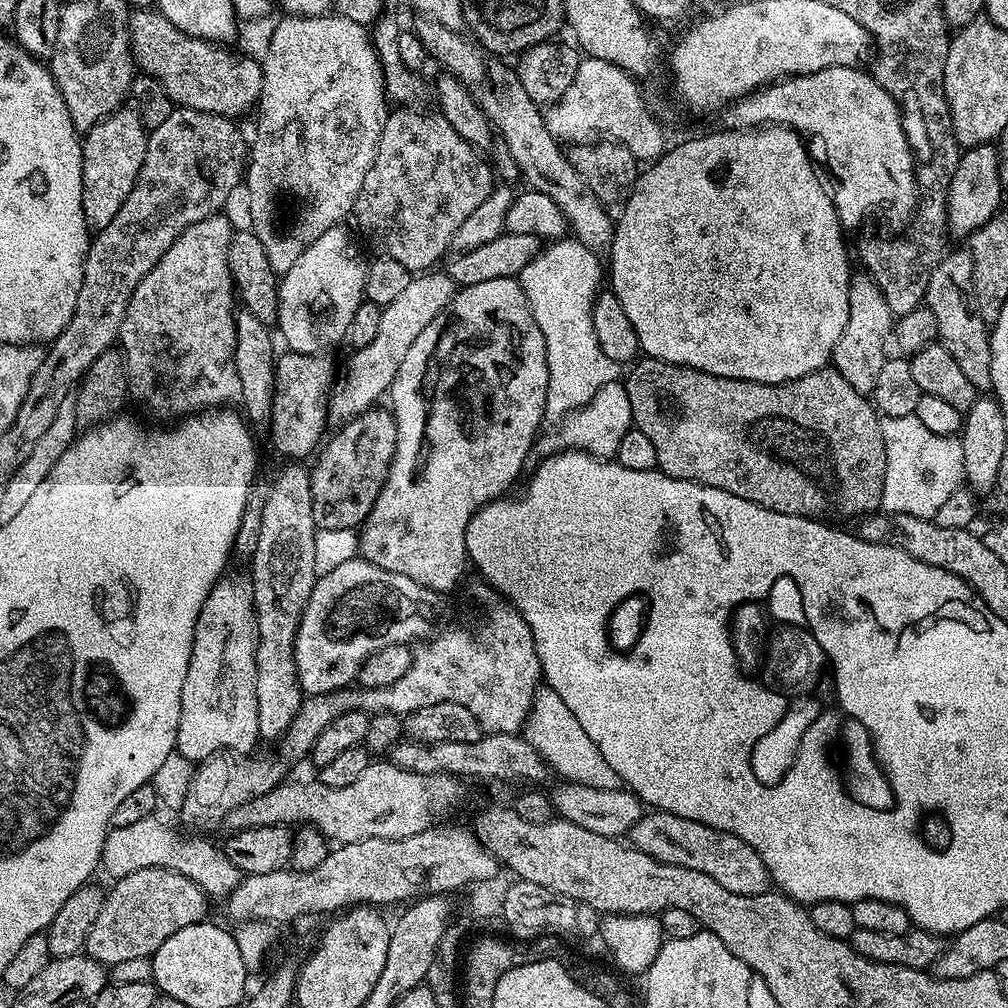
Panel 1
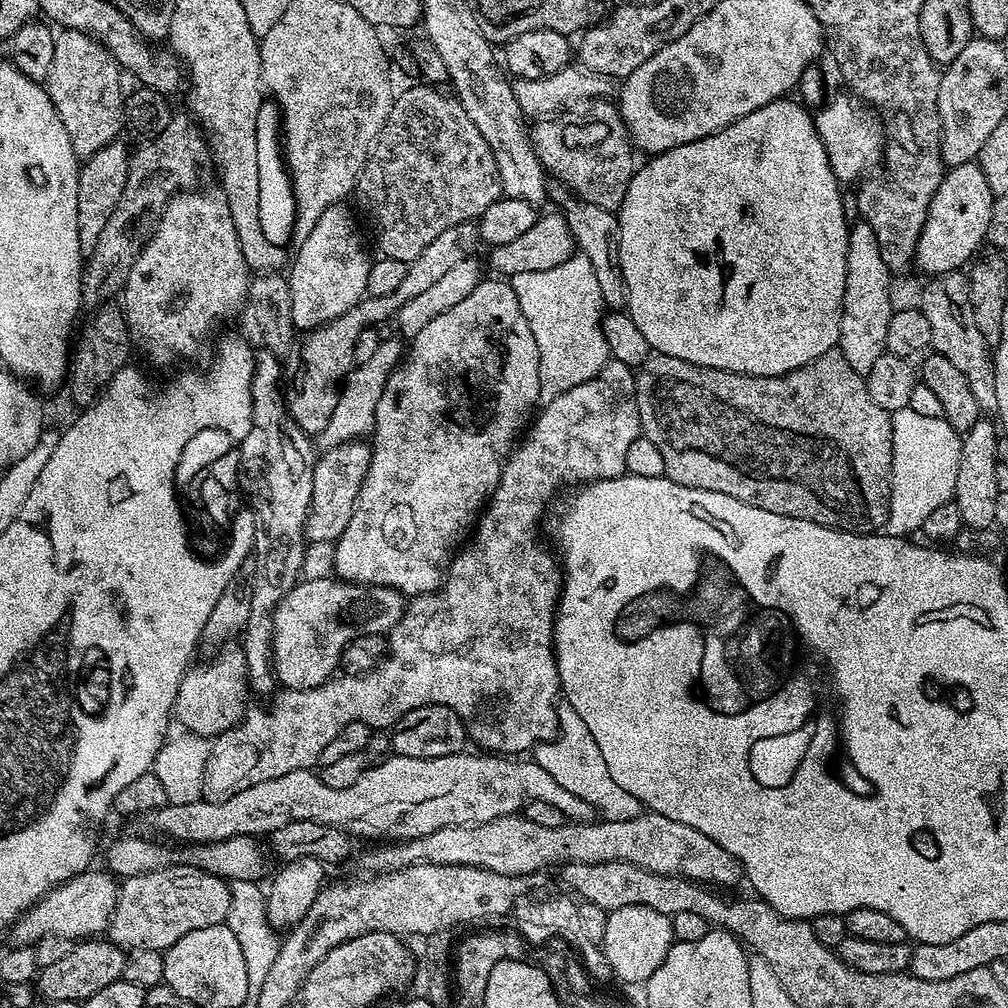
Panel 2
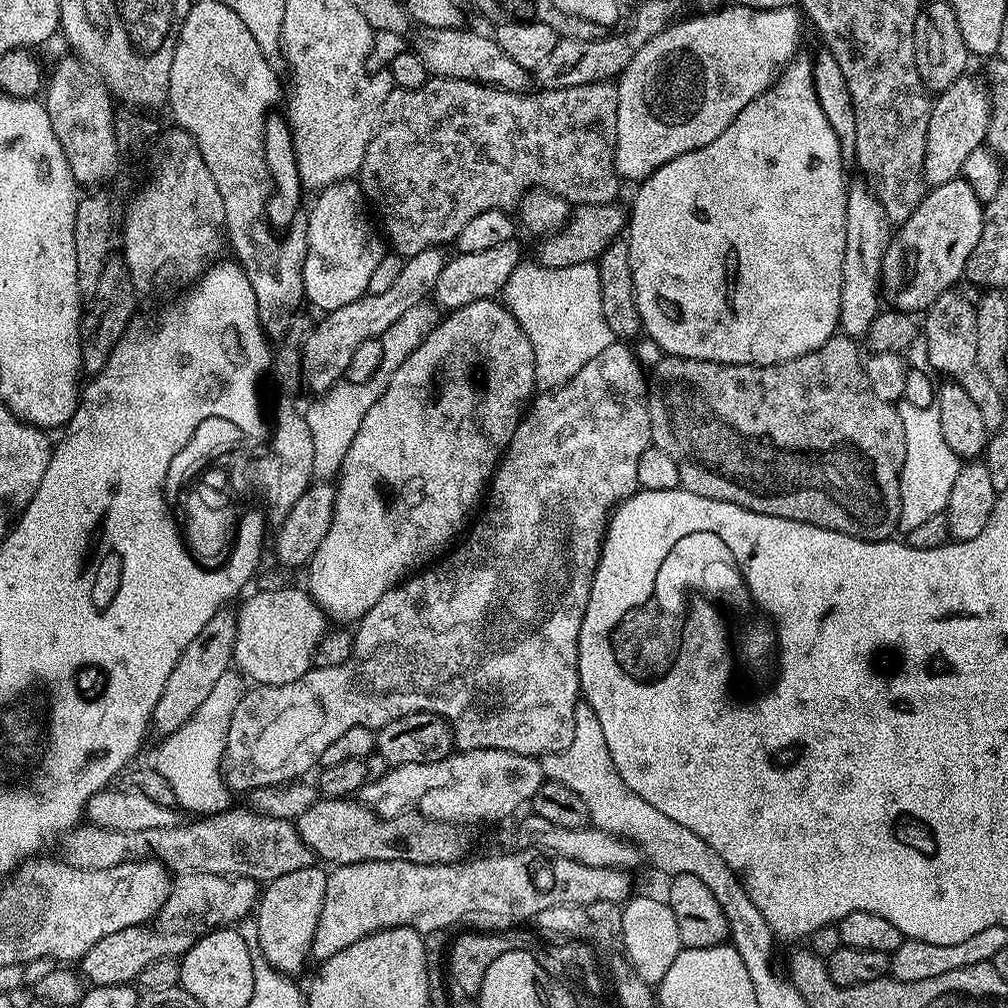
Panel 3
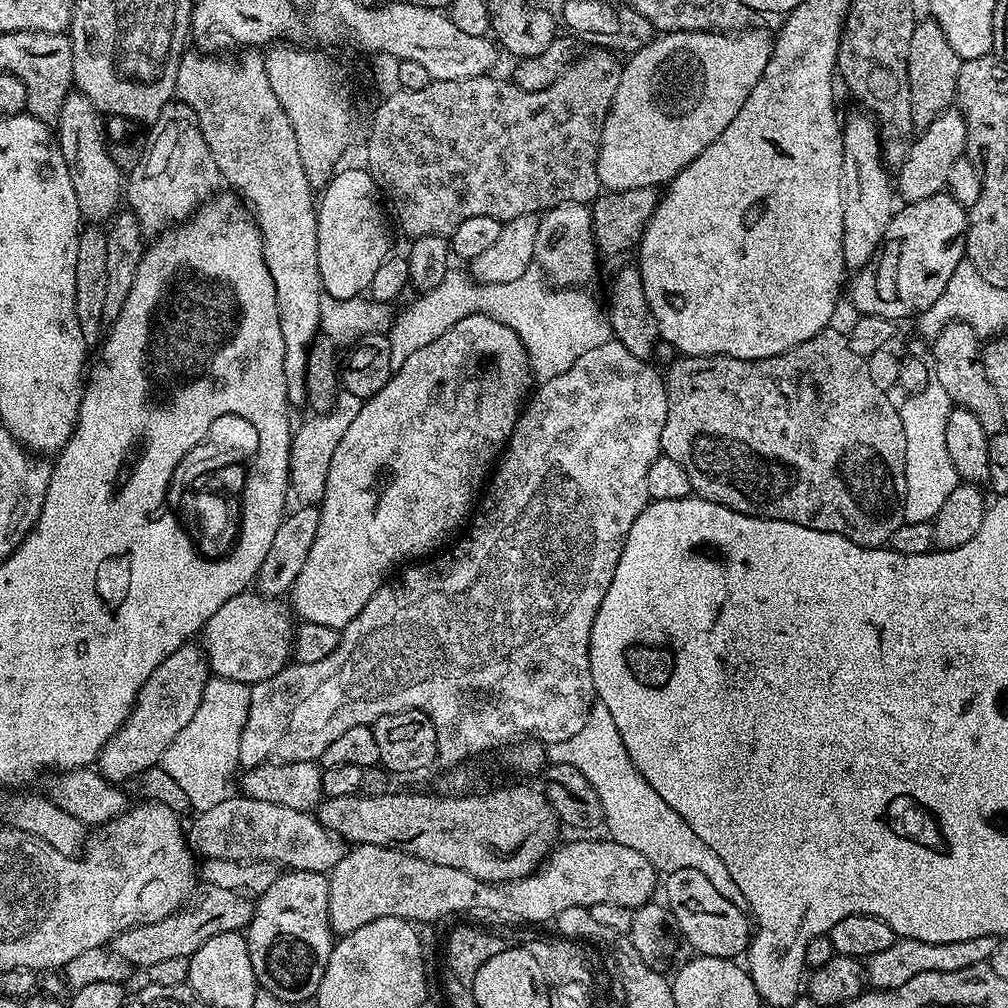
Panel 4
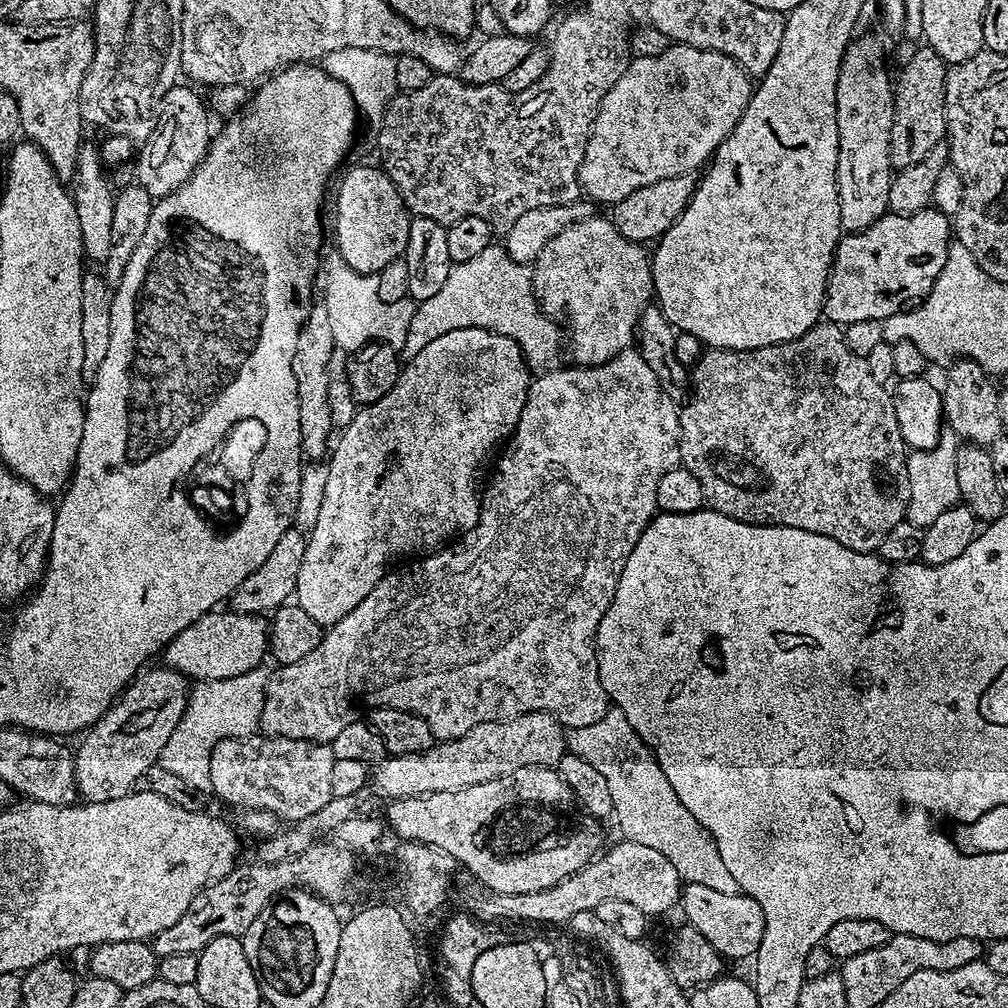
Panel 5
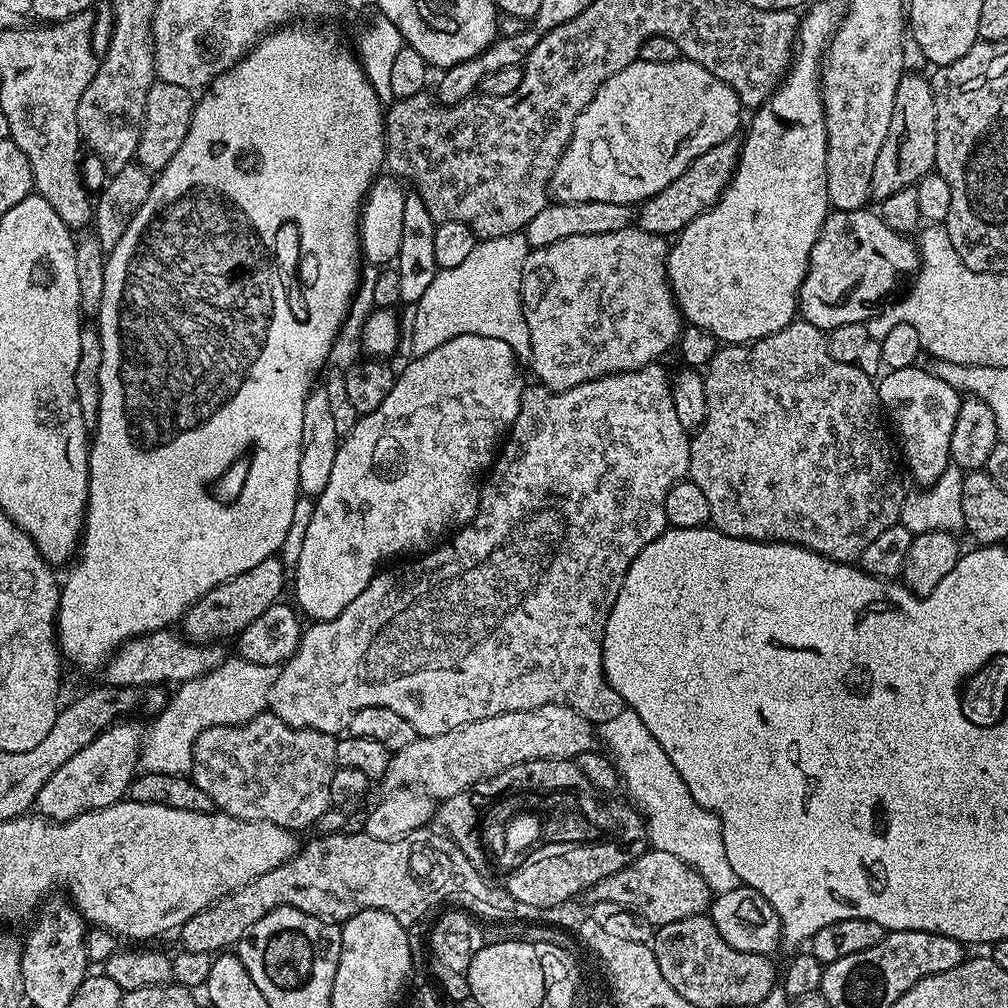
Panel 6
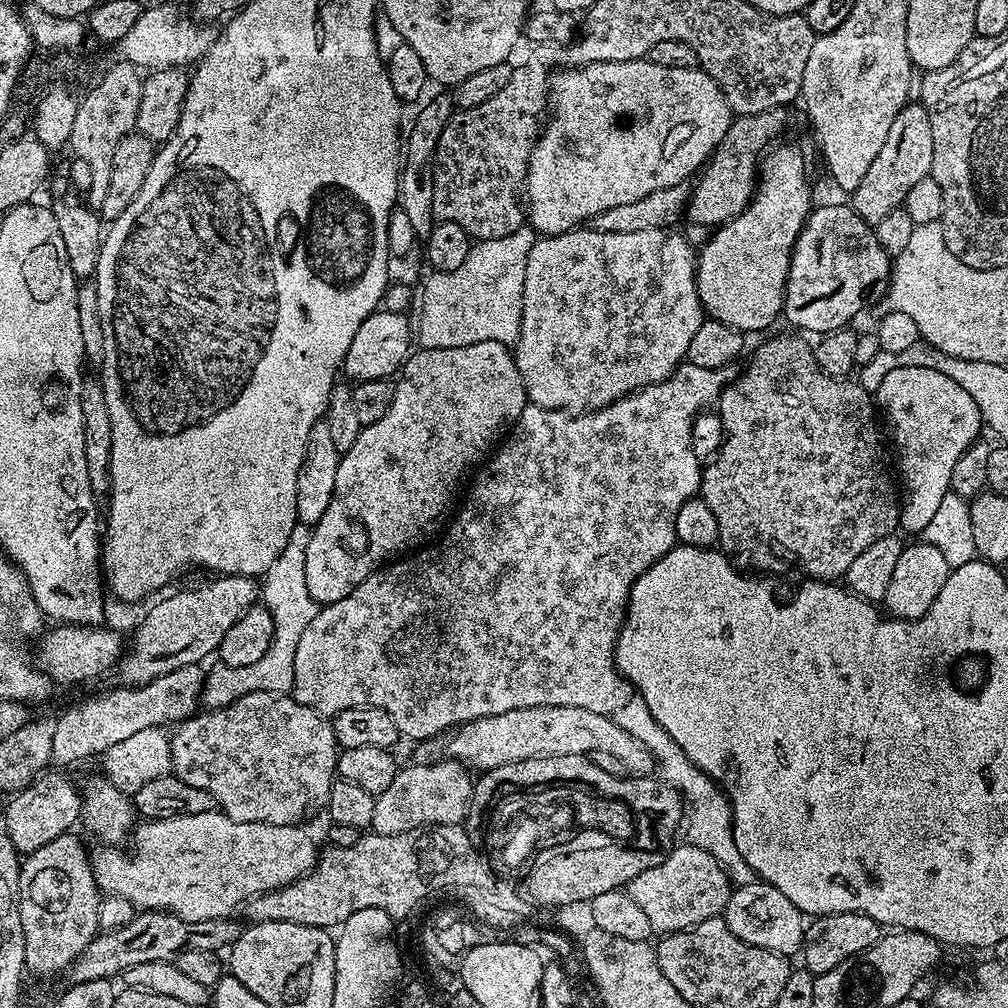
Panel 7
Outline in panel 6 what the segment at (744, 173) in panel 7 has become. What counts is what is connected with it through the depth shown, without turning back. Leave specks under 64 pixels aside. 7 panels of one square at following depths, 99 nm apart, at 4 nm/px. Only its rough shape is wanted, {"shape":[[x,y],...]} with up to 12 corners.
{"shape":[[732,140],[639,205],[638,227],[675,237],[732,180]]}

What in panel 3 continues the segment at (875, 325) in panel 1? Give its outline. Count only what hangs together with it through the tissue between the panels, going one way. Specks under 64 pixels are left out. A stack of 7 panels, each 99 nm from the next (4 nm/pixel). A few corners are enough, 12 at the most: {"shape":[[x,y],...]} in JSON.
{"shape":[[867,183],[848,184],[843,335],[882,310],[890,225]]}

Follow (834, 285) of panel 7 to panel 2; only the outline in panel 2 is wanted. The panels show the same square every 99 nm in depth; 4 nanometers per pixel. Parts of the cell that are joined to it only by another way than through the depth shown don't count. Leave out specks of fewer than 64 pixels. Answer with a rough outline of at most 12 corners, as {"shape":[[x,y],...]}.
{"shape":[[979,163],[948,168],[915,267],[961,271],[988,239],[993,203]]}

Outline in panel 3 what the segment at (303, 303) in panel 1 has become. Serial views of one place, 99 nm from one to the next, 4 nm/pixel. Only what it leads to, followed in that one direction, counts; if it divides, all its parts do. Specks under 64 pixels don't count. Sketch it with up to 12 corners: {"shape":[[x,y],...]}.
{"shape":[[355,179],[306,213],[304,299],[367,293],[386,254]]}

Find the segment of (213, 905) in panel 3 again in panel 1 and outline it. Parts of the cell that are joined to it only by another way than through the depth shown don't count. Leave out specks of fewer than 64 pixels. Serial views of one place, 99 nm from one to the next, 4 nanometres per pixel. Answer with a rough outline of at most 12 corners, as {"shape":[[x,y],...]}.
{"shape":[[172,869],[112,885],[84,943],[111,966],[201,923],[206,892]]}

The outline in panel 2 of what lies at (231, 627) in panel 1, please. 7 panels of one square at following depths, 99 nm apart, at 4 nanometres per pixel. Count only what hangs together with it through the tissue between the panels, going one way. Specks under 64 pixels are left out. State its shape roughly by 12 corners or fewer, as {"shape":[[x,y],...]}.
{"shape":[[243,651],[189,667],[176,695],[181,729],[215,738],[244,719]]}

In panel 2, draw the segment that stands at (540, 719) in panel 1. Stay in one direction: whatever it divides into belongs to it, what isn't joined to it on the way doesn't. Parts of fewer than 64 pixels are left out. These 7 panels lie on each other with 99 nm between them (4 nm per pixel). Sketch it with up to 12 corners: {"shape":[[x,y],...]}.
{"shape":[[559,709],[555,740],[531,749],[558,786],[605,820],[642,806],[626,794],[578,710]]}

